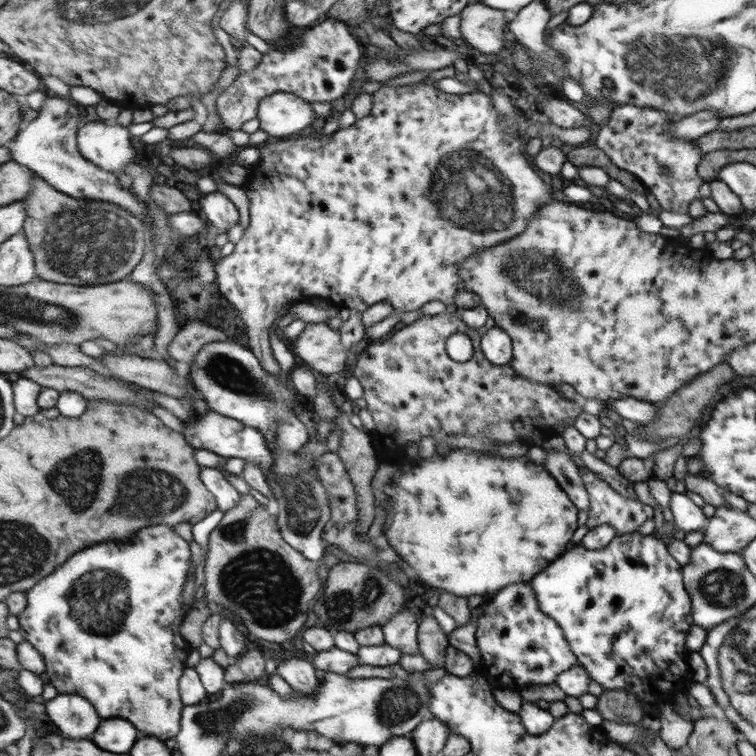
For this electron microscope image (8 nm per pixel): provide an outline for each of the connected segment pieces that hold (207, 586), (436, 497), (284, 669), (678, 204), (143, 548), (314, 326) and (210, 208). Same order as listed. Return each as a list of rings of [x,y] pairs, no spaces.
[[[249,494],[242,497],[235,509],[225,513],[210,536],[203,597],[239,615],[244,626],[257,638],[268,642],[286,642],[294,638],[296,632],[304,626],[310,602],[320,590],[320,576],[316,572],[315,563],[280,536],[276,518],[270,516],[268,509],[268,506]]]
[[[454,450],[448,456],[436,456],[430,460],[418,459],[418,464],[412,466],[408,472],[401,471],[401,474],[395,477],[387,486],[385,493],[389,496],[388,513],[386,514],[387,522],[384,525],[383,534],[386,536],[389,546],[396,552],[402,565],[409,566],[416,570],[413,574],[415,578],[424,580],[428,588],[438,588],[444,592],[452,592],[456,596],[466,597],[474,594],[493,595],[500,589],[507,588],[508,585],[514,585],[514,582],[522,584],[529,583],[535,575],[546,569],[552,561],[566,553],[566,544],[570,542],[574,530],[578,528],[578,509],[570,500],[570,497],[560,488],[560,485],[542,464],[532,462],[527,455],[522,457],[510,458],[492,458],[484,454],[476,454],[470,450]]]
[[[294,657],[282,660],[275,673],[279,674],[294,691],[313,694],[318,690],[318,670],[309,659]]]
[[[635,103],[618,104],[612,108],[609,119],[605,124],[595,127],[593,146],[603,150],[607,157],[618,168],[632,173],[639,178],[650,194],[660,203],[661,208],[668,212],[688,213],[688,206],[693,200],[701,197],[703,178],[699,175],[699,162],[703,158],[702,150],[698,143],[684,138],[673,138],[669,136],[669,128],[680,116],[669,114],[663,110],[656,110],[651,106],[636,106]]]
[[[156,525],[140,530],[133,539],[127,541],[112,539],[112,542],[102,542],[102,544],[96,544],[76,556],[72,555],[72,558],[69,558],[60,570],[56,570],[56,574],[48,576],[46,580],[39,582],[30,590],[27,609],[19,615],[23,626],[21,633],[45,656],[48,665],[47,673],[60,694],[86,696],[96,704],[102,718],[126,718],[140,728],[142,734],[146,734],[146,736],[157,736],[164,741],[170,740],[170,738],[176,739],[183,729],[183,714],[187,706],[180,695],[180,678],[184,676],[189,656],[194,650],[194,645],[182,634],[184,621],[190,614],[190,605],[185,603],[184,591],[189,581],[191,564],[192,546],[190,546],[190,541],[182,538],[172,525]]]
[[[308,322],[304,331],[288,343],[297,363],[310,366],[314,373],[328,376],[346,368],[346,350],[330,323]]]
[[[220,191],[200,196],[200,203],[207,220],[221,232],[229,232],[240,222],[240,210],[226,194]]]

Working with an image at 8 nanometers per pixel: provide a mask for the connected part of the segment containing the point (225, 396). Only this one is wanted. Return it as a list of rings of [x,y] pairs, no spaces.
[[[235,340],[210,342],[196,354],[190,368],[189,378],[199,387],[209,408],[260,431],[272,452],[275,450],[272,442],[276,436],[276,420],[298,416],[288,415],[288,412],[296,412],[296,406],[300,406],[296,400],[298,396],[280,384],[278,378],[268,376],[268,370],[264,369],[257,355],[242,343]]]

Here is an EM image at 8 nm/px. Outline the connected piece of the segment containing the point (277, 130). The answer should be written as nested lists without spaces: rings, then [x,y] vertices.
[[[289,92],[271,94],[259,104],[259,129],[270,137],[288,138],[308,128],[317,114],[309,102]]]

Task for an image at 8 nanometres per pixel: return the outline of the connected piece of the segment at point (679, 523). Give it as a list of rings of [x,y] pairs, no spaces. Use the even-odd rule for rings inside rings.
[[[672,492],[669,503],[677,528],[684,532],[704,530],[706,516],[702,507],[697,506],[685,493]]]

